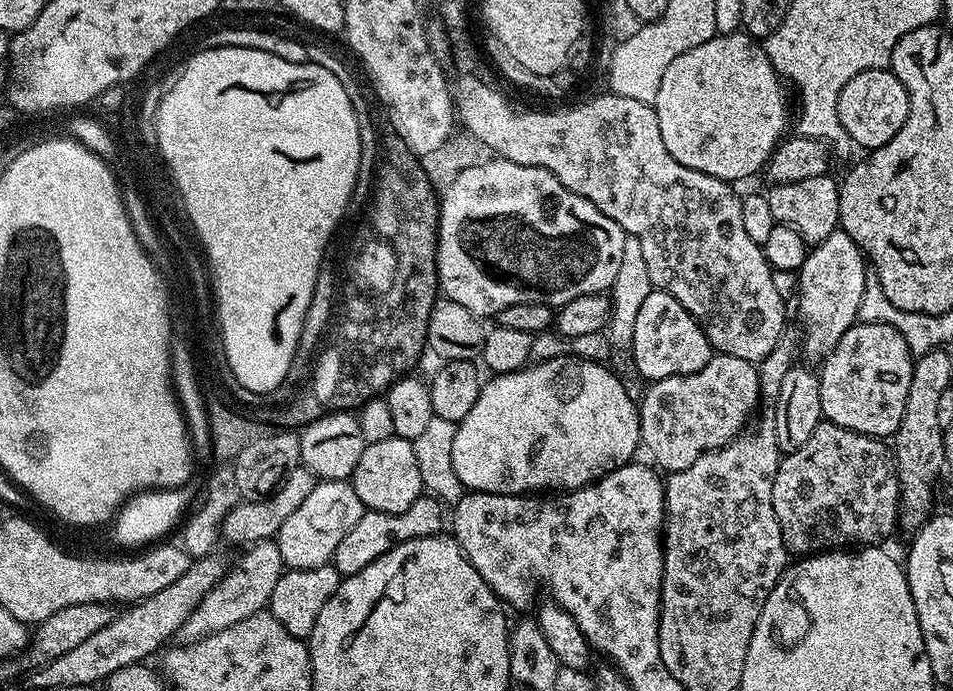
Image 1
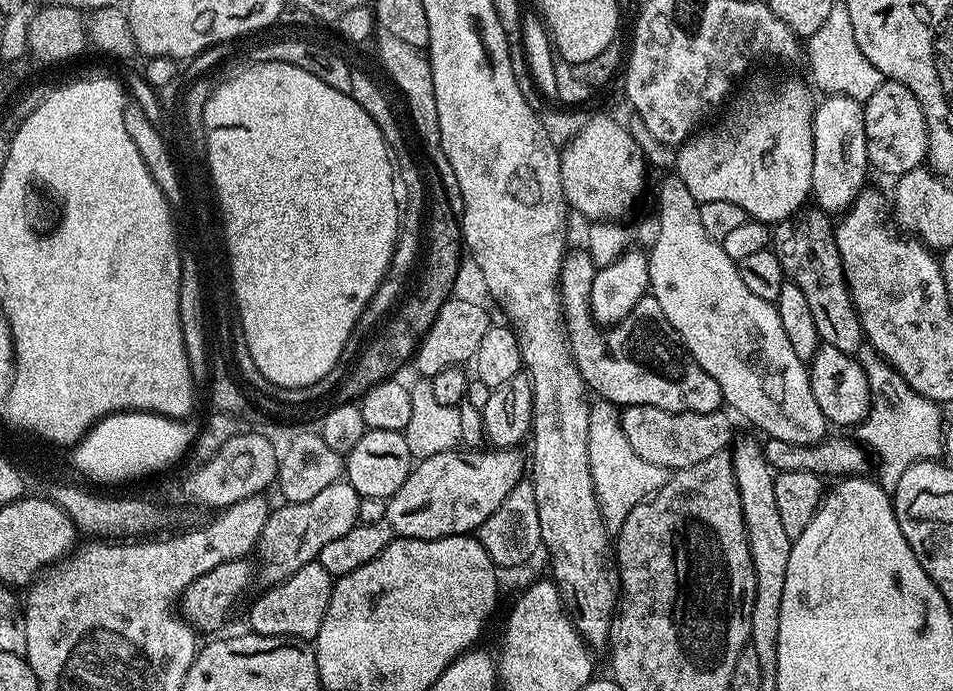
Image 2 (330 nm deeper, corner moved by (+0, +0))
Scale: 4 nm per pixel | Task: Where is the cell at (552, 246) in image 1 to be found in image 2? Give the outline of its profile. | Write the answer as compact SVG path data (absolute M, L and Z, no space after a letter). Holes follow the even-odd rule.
M584 250L569 251L560 268L564 329L568 332L568 345L585 385L599 399L617 406L641 404L667 412L698 414L721 411L724 395L718 390L718 382L698 366L651 294L643 296L622 322L607 330L596 323L590 310L590 286L594 286L596 270L596 264Z

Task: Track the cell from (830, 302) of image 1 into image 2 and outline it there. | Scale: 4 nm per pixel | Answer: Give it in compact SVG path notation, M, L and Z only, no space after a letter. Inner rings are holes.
M825 95L824 101L815 105L812 114L814 134L814 170L812 195L815 207L829 214L843 214L852 207L858 194L864 191L870 165L866 150L864 106L854 98Z

